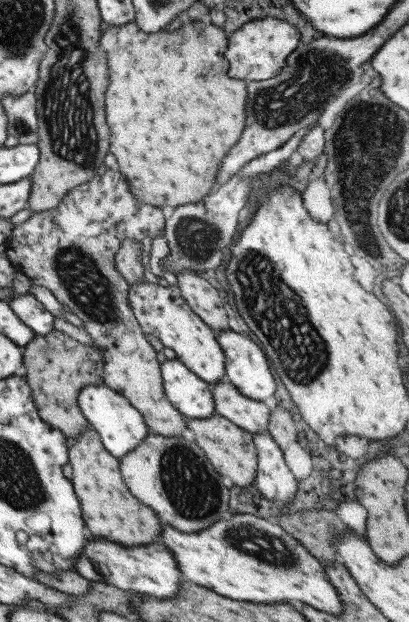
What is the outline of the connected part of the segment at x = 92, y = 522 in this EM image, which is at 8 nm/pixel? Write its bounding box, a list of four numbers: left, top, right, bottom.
[68,429,161,546]

